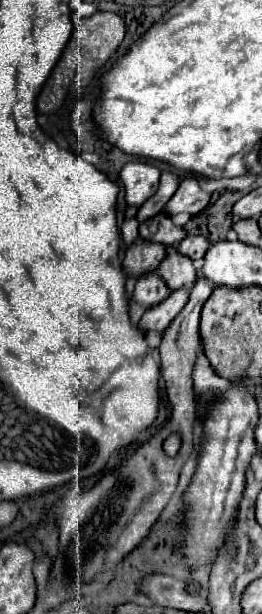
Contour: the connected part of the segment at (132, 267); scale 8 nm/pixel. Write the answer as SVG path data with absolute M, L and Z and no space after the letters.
M134 241L128 249L126 249L126 257L124 257L124 271L128 275L144 275L154 271L160 261L164 259L166 251L162 245L154 245L154 241Z

